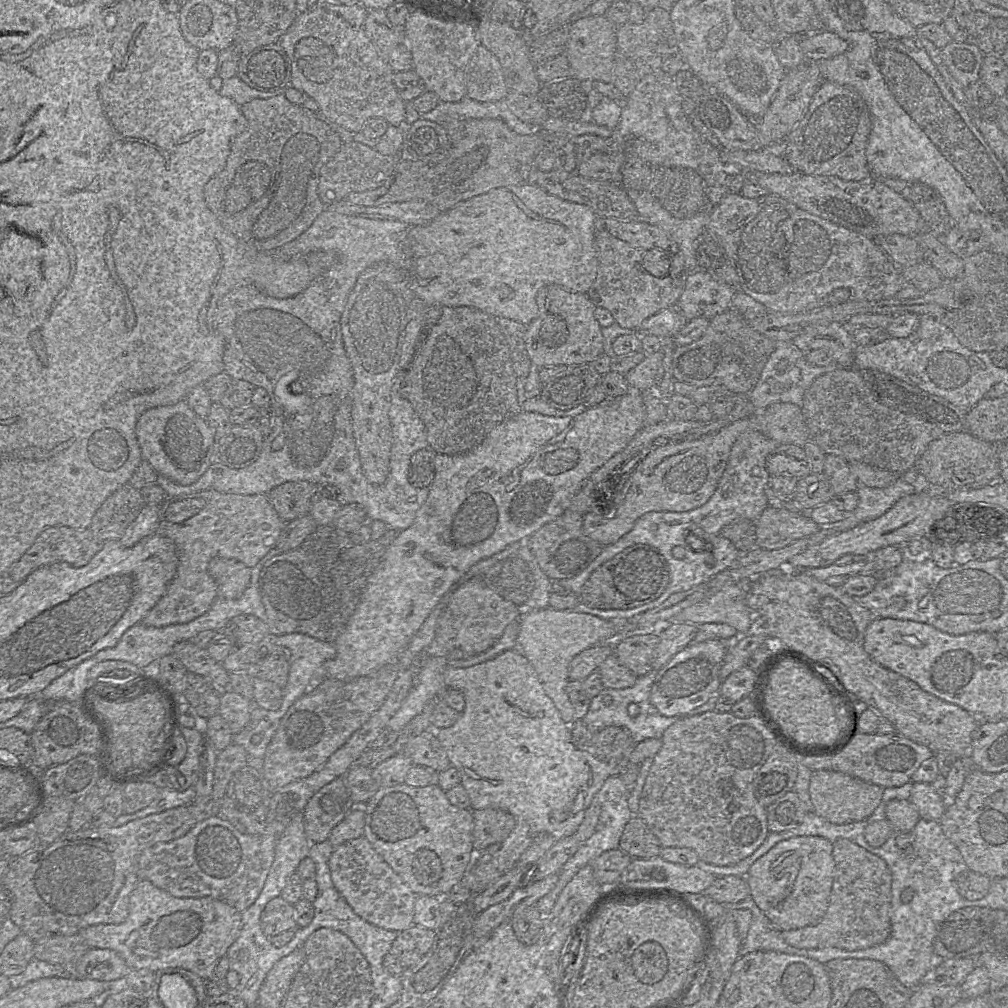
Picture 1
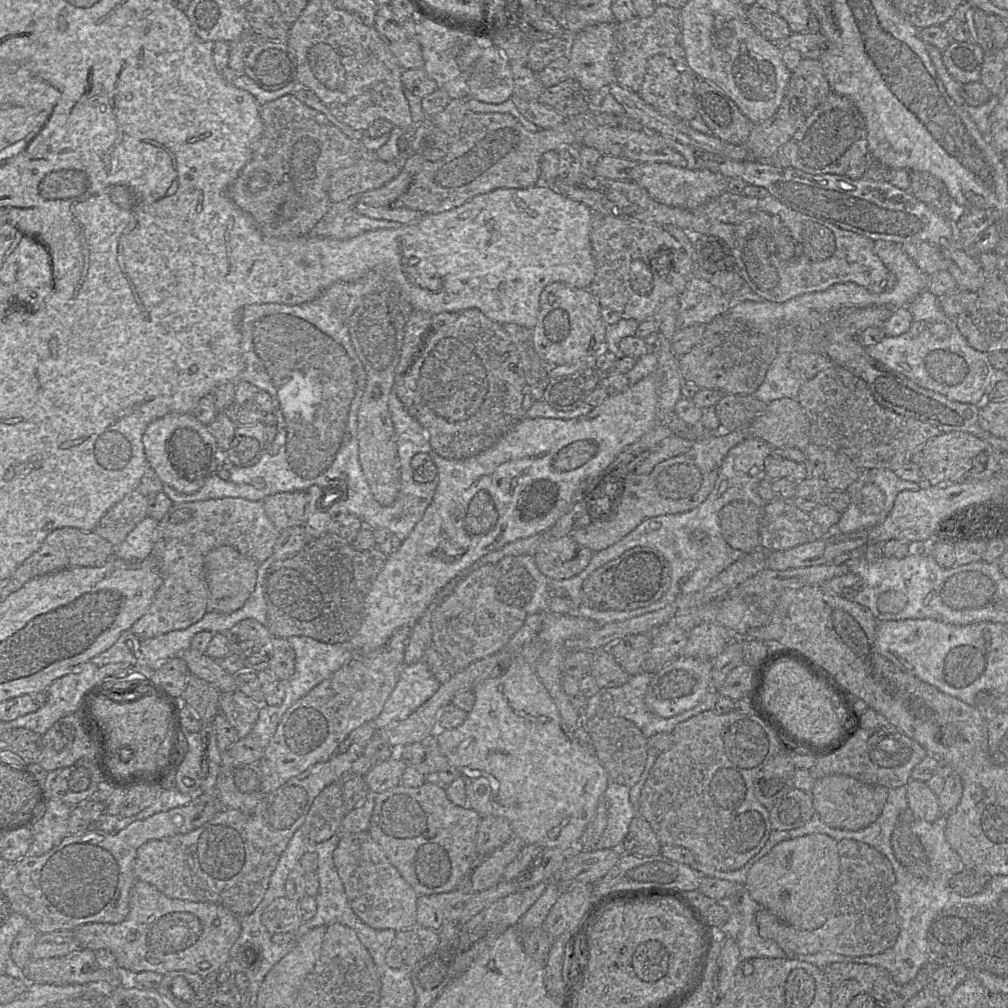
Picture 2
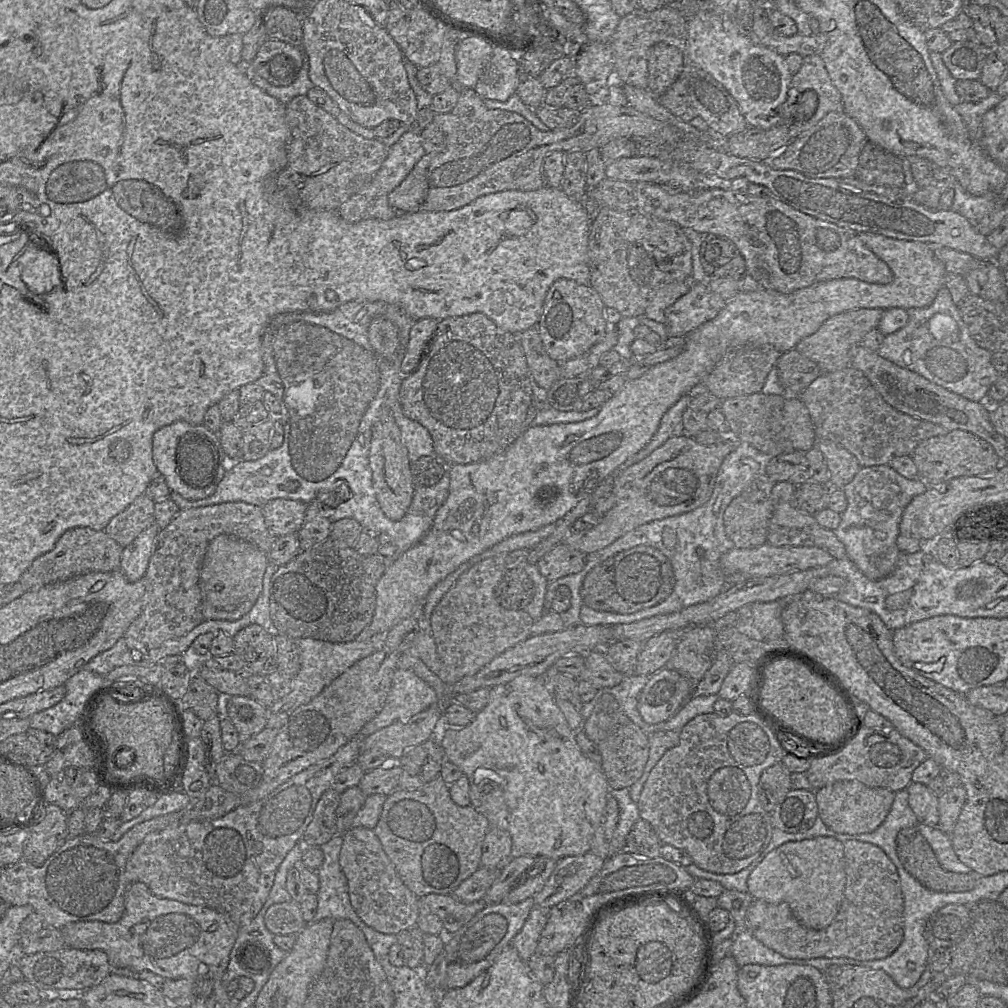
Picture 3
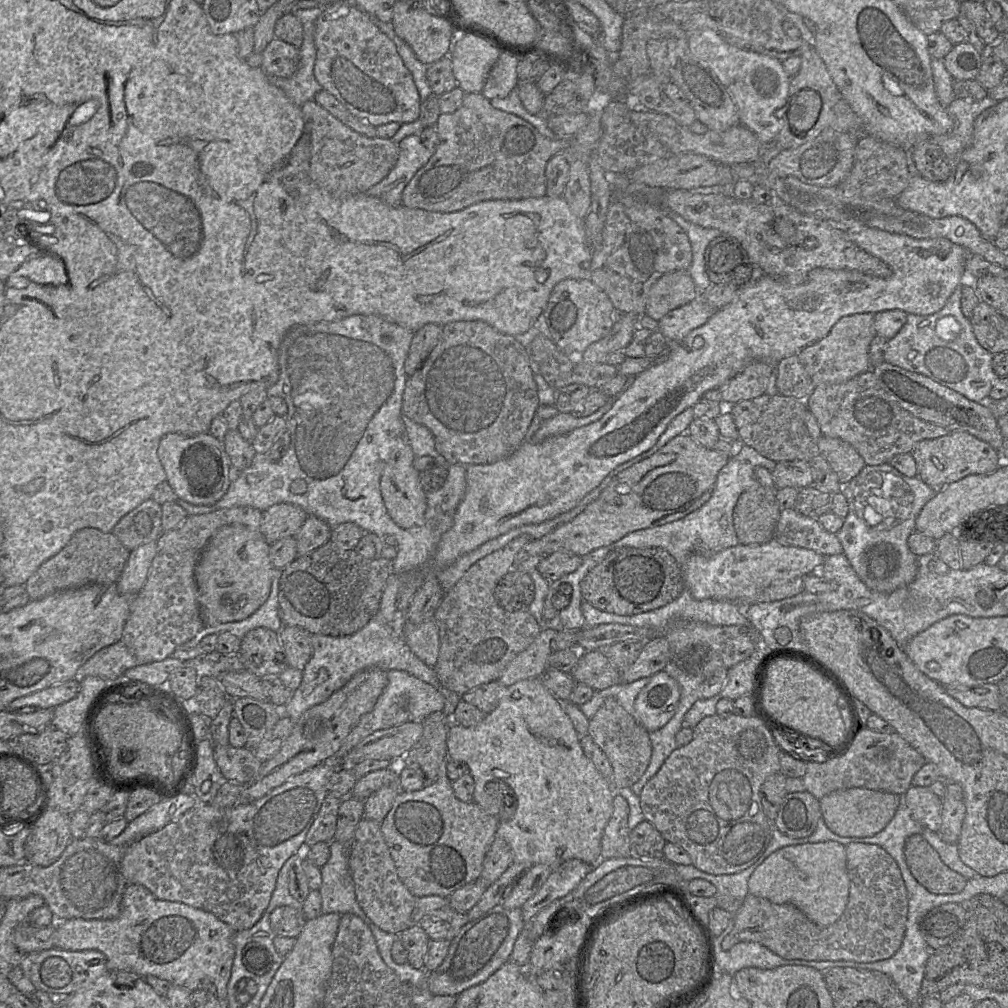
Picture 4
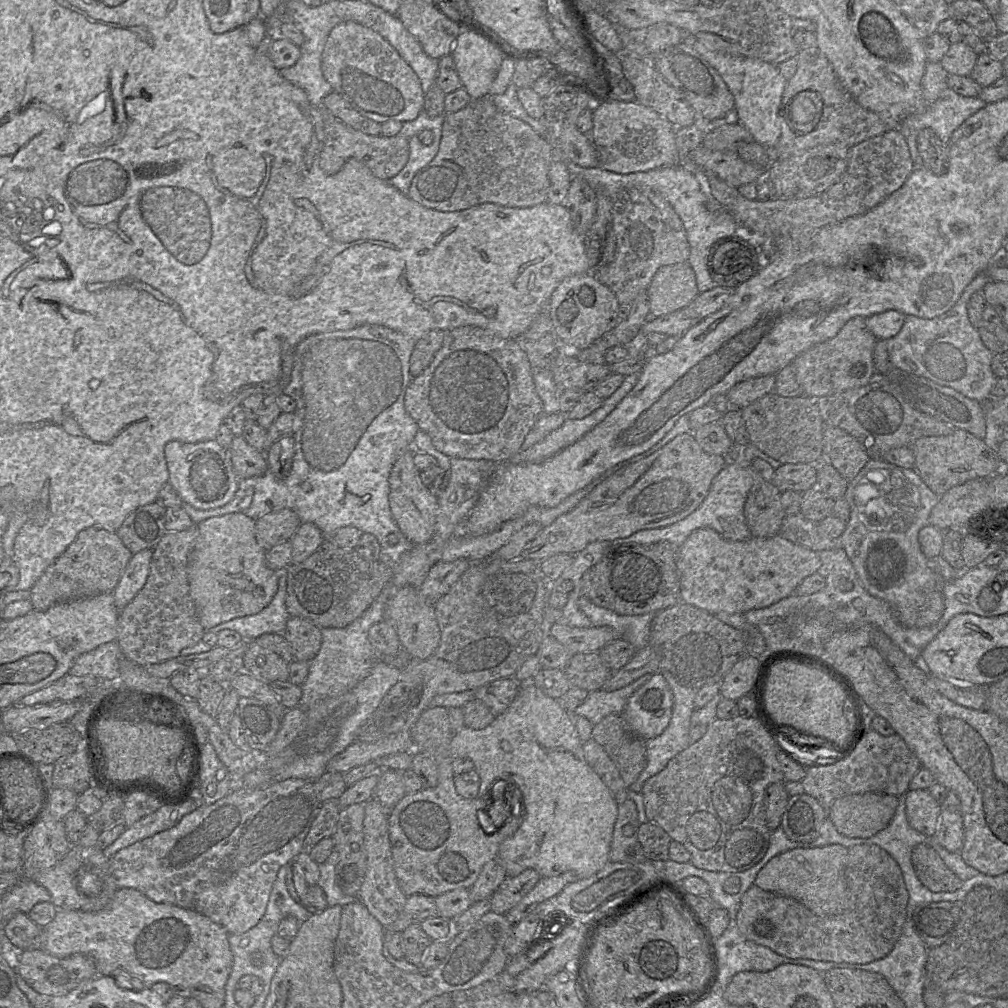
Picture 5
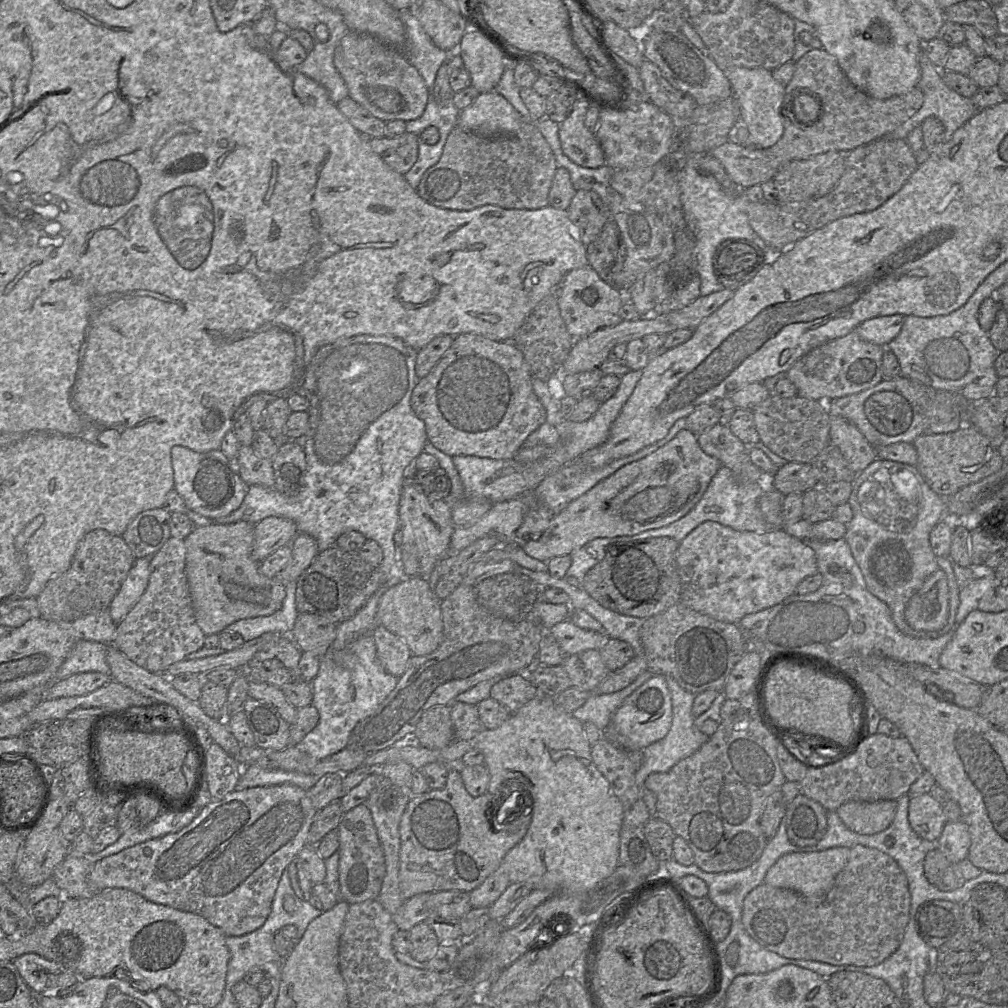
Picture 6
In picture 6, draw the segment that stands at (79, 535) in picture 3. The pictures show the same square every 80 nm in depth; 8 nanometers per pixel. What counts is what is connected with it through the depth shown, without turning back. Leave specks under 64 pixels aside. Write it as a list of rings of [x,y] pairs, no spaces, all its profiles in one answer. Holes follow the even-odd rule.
[[[104,529],[88,532],[79,541],[69,569],[50,579],[36,597],[41,617],[52,621],[73,621],[109,608],[135,559],[121,536]]]

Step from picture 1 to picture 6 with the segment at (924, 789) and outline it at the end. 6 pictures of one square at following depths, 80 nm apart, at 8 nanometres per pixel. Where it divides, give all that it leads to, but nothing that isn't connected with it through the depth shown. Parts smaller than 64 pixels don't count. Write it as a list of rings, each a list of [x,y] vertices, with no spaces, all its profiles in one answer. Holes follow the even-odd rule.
[[[929,793],[910,795],[908,821],[918,836],[935,841],[940,836],[946,822],[943,804]]]

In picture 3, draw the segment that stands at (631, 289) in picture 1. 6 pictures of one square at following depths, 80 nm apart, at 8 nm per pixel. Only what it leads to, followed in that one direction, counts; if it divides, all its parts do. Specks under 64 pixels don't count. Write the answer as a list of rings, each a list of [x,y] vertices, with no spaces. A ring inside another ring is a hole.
[[[601,207],[590,221],[588,256],[590,286],[600,295],[606,307],[619,311],[622,317],[641,317],[655,292],[672,282],[690,281],[692,246],[677,224],[638,211],[618,211]]]

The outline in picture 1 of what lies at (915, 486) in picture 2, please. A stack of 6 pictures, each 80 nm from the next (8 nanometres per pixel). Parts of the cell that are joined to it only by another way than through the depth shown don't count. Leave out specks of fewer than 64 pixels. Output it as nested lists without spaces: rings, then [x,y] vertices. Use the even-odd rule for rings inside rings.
[[[902,479],[885,488],[871,488],[859,485],[856,494],[858,505],[846,515],[853,516],[859,524],[879,518],[885,514],[900,498],[916,493],[914,487]]]

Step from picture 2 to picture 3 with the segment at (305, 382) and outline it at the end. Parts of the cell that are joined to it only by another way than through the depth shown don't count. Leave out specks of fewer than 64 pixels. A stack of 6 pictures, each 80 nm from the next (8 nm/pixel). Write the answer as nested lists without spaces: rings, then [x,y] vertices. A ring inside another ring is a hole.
[[[350,301],[350,302],[346,302],[340,305],[338,308],[336,308],[335,310],[331,312],[320,312],[320,313],[287,312],[287,313],[281,313],[281,314],[274,316],[266,325],[262,333],[260,350],[261,350],[262,360],[264,363],[264,371],[263,371],[262,376],[255,383],[262,386],[265,391],[272,393],[274,397],[278,400],[280,407],[281,407],[280,414],[281,414],[281,423],[284,429],[284,441],[279,448],[269,450],[263,457],[255,461],[231,462],[229,464],[228,469],[226,470],[226,473],[223,479],[218,484],[216,491],[207,498],[203,498],[200,500],[189,500],[189,499],[183,498],[177,492],[171,491],[169,498],[173,502],[175,502],[175,504],[179,507],[179,509],[210,506],[210,505],[226,503],[226,502],[246,502],[246,503],[253,504],[259,507],[263,507],[268,501],[275,499],[275,498],[287,498],[287,499],[299,500],[299,501],[304,502],[306,505],[308,505],[310,502],[312,502],[313,500],[317,498],[319,502],[323,503],[323,508],[321,508],[321,515],[327,517],[332,523],[343,518],[353,518],[360,523],[363,529],[371,532],[372,534],[376,536],[380,533],[389,534],[393,538],[394,543],[397,546],[397,554],[396,554],[397,557],[401,555],[402,553],[404,553],[405,551],[407,551],[408,549],[410,549],[415,544],[417,544],[430,530],[438,509],[441,507],[441,505],[445,502],[445,500],[448,497],[449,486],[450,486],[450,475],[446,471],[444,475],[442,476],[442,478],[440,479],[440,481],[437,482],[433,486],[423,486],[423,485],[416,483],[411,505],[409,506],[405,516],[400,520],[394,521],[394,520],[389,519],[384,514],[383,510],[381,509],[379,505],[379,502],[376,498],[376,493],[373,487],[372,470],[369,464],[369,450],[370,450],[371,439],[372,439],[373,425],[377,420],[377,417],[379,415],[379,411],[382,405],[388,406],[392,409],[393,417],[395,419],[396,424],[400,428],[402,441],[408,450],[408,456],[412,464],[421,456],[430,456],[431,458],[436,459],[436,454],[434,453],[433,439],[429,431],[417,421],[408,418],[402,410],[402,406],[399,401],[399,390],[401,387],[402,380],[405,376],[401,372],[402,359],[400,363],[398,363],[398,358],[391,358],[387,360],[379,356],[374,351],[373,347],[371,346],[369,342],[368,327],[371,321],[375,317],[378,317],[378,316],[387,317],[397,326],[399,340],[404,348],[403,354],[405,354],[405,350],[409,341],[410,330],[411,330],[411,327],[413,326],[414,320],[407,313],[405,313],[405,311],[401,307],[387,303],[387,302],[380,301],[378,303],[370,303],[370,302],[359,303],[358,301]],[[289,481],[298,481],[300,485],[295,491],[289,491],[287,489],[287,483]]]

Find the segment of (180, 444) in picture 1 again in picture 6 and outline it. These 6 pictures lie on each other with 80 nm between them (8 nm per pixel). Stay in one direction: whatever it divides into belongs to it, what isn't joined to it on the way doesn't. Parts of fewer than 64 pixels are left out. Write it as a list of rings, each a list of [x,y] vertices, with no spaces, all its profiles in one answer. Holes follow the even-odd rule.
[[[176,445],[171,449],[171,461],[174,488],[188,509],[209,518],[218,518],[229,515],[243,503],[248,486],[240,478],[235,461],[227,458],[221,449],[199,453]]]

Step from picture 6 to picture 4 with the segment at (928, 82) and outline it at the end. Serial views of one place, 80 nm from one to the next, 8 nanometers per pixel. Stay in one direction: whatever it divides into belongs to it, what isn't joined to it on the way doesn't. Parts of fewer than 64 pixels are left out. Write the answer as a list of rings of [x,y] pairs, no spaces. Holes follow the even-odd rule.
[[[956,97],[947,107],[954,122],[953,130],[945,135],[929,136],[940,146],[947,156],[951,172],[957,166],[962,152],[972,144],[974,122],[986,109],[995,106],[998,101],[985,97],[980,100],[967,100]]]

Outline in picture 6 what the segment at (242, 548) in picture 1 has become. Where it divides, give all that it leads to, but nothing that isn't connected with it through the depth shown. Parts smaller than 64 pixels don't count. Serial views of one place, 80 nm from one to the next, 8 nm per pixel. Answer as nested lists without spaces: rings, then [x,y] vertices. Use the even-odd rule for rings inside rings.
[[[171,536],[150,558],[148,586],[137,604],[117,624],[113,644],[140,667],[165,674],[170,665],[202,648],[205,637],[194,617],[186,576],[185,540]]]

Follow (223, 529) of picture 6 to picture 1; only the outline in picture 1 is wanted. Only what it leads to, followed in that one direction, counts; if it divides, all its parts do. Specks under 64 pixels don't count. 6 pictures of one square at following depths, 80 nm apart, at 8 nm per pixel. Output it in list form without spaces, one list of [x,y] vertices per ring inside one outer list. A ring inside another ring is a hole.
[[[211,559],[208,573],[216,582],[217,597],[220,598],[237,599],[250,584],[251,568],[233,559]]]

